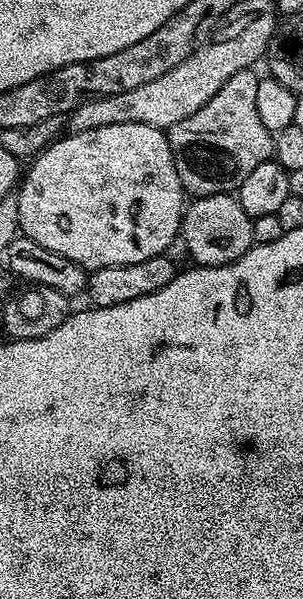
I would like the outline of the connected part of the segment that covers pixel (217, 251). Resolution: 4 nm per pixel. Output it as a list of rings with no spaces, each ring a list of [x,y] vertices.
[[[217,193],[207,197],[194,197],[185,206],[182,214],[180,236],[190,252],[190,261],[195,266],[231,265],[240,255],[254,246],[252,218],[240,207],[234,193]]]

